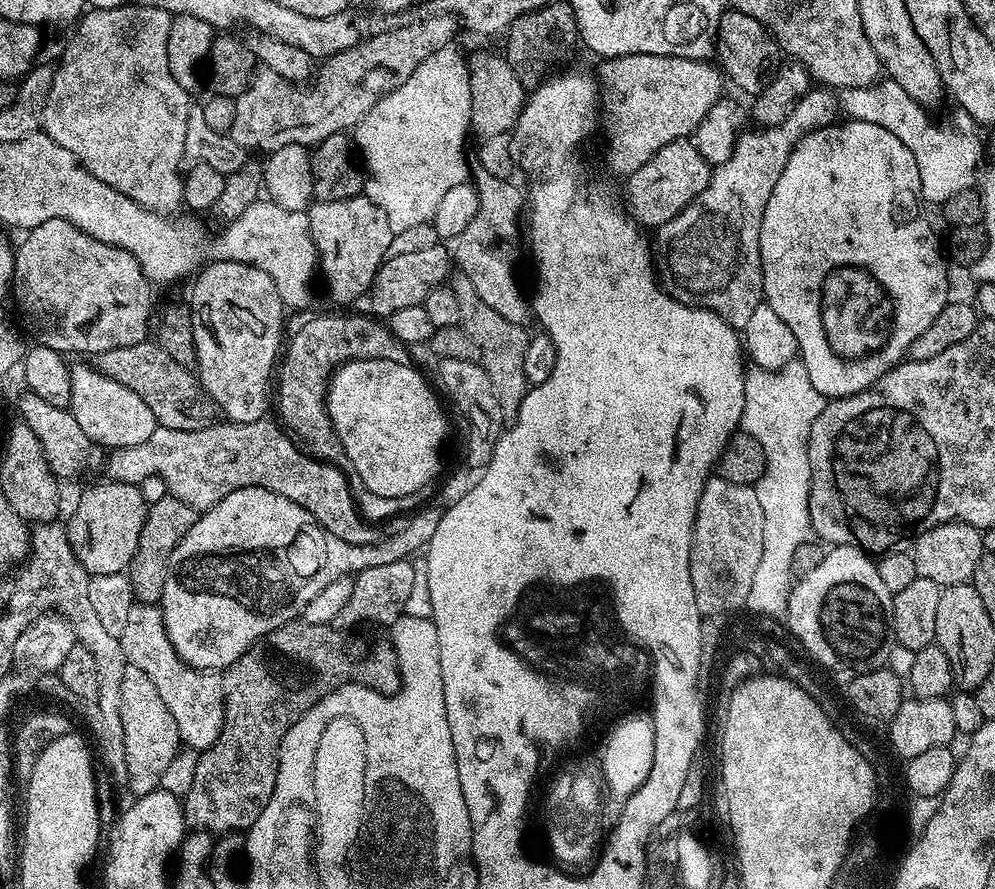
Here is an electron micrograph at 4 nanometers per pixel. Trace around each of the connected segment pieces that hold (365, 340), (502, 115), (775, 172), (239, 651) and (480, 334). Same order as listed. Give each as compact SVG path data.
M375 315L368 316L316 316L308 320L287 341L282 352L282 359L278 364L278 379L274 384L274 404L280 407L279 419L283 427L293 437L305 440L307 447L328 448L333 447L334 433L332 430L332 419L328 417L326 397L330 383L330 373L337 366L347 364L350 360L389 360L399 364L409 363L409 345L403 344L401 340L389 330L387 323L381 322Z
M476 52L473 56L467 57L468 77L470 78L470 132L477 141L486 138L494 138L498 134L509 134L515 129L516 123L520 120L520 112L524 109L526 99L526 87L519 81L510 68L509 62L504 54L496 52Z
M813 87L778 126L760 128L755 130L756 132L741 131L736 137L732 157L726 163L713 167L706 190L702 190L702 194L695 196L679 214L670 218L670 222L655 229L654 267L659 283L669 296L683 304L691 304L693 308L717 312L728 325L737 330L743 330L746 322L750 322L754 310L758 310L758 306L765 303L760 235L762 218L766 214L766 202L770 202L770 194L774 194L774 186L778 178L782 178L782 170L786 170L786 162L797 142L809 130L837 119L838 100L831 94L833 93L827 87Z
M235 488L233 492L226 494L212 508L201 511L197 515L196 521L190 526L188 533L176 544L176 548L170 554L167 564L164 566L164 585L162 586L162 594L158 601L158 607L160 613L164 616L164 629L174 646L174 650L187 664L195 668L205 670L223 670L228 668L235 660L242 658L242 654L246 654L246 650L250 650L250 646L254 646L254 642L258 642L266 634L278 630L283 624L293 623L292 608L296 611L296 614L303 613L304 607L310 602L310 598L317 596L325 586L330 586L330 582L334 582L334 578L352 576L355 573L366 570L370 566L386 566L386 562L406 560L413 555L411 552L416 552L419 548L420 551L427 549L430 538L434 538L434 530L438 530L441 513L439 507L427 508L425 507L423 510L417 511L411 517L413 520L405 528L398 529L393 536L386 537L384 541L381 539L379 542L370 544L351 544L327 532L305 508L298 506L298 502L294 502L282 494L272 492L268 488Z
M463 274L453 275L450 287L454 290L454 298L458 298L459 325L466 330L466 334L470 334L470 338L474 338L474 342L478 342L479 363L483 364L490 378L490 386L494 386L494 394L498 398L500 408L504 411L505 417L515 417L530 387L524 373L529 333L524 333L526 330L524 324L510 322L510 318L502 318L498 310L486 306L486 302L478 298L478 290L474 290L474 282L470 282L470 278L466 278Z

